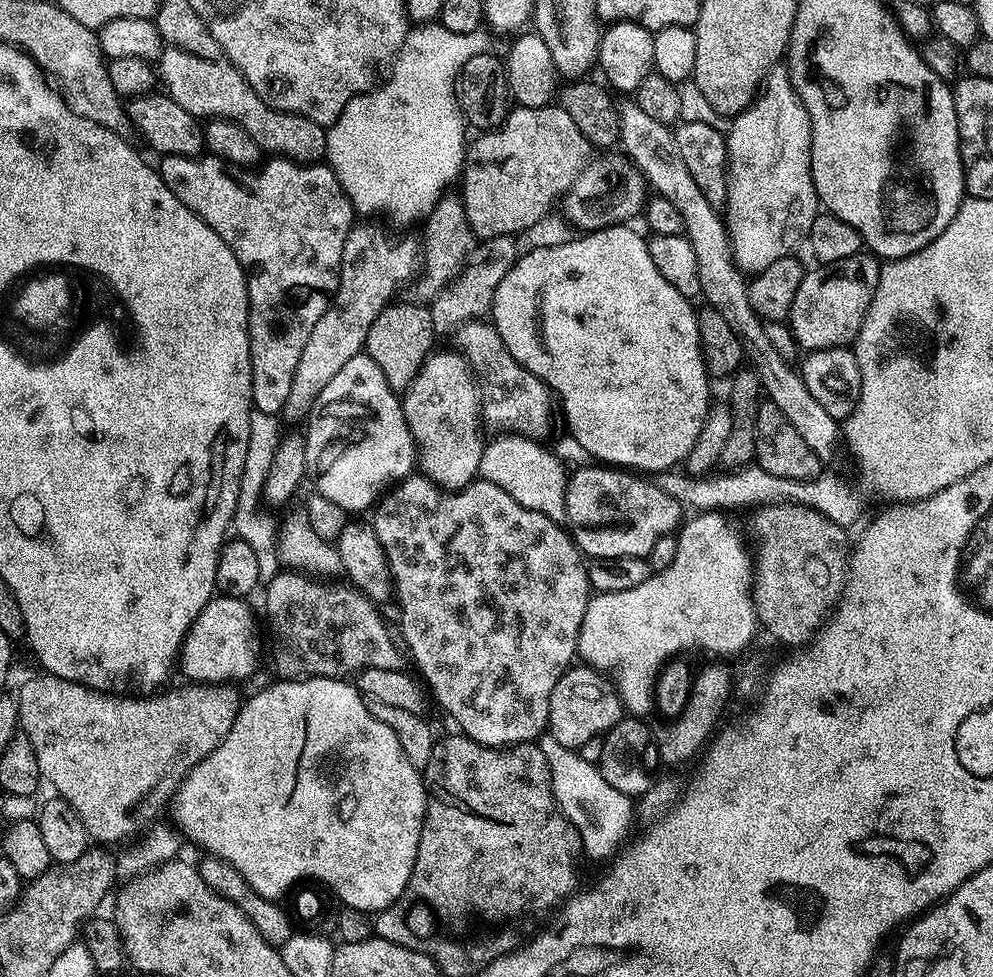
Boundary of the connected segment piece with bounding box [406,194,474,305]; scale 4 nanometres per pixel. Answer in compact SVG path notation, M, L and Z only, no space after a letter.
M446 194L441 197L439 203L436 204L434 210L423 221L424 227L424 252L422 248L422 260L424 256L424 265L415 273L414 279L411 281L412 289L406 296L407 303L427 305L435 300L437 294L443 288L451 284L456 273L460 271L465 263L466 257L474 247L474 237L472 228L468 225L466 212L464 210L464 201L459 195Z

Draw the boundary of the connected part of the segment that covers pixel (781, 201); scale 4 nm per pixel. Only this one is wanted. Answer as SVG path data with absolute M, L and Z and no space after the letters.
M776 65L771 69L767 79L762 85L761 94L753 101L751 108L737 115L732 121L731 130L727 131L725 144L727 146L727 166L725 176L727 178L727 192L724 201L726 215L726 229L728 241L731 244L732 257L736 260L736 267L744 274L755 274L766 270L766 266L778 262L778 258L786 258L793 255L799 244L803 245L808 239L808 231L814 226L814 218L819 215L820 203L812 176L812 124L809 122L808 112L793 90L792 80L789 78L787 69L783 65Z

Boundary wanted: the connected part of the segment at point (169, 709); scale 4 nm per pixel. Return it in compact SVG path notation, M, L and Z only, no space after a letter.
M39 674L32 676L20 688L18 703L20 706L20 723L23 735L30 738L30 746L34 746L34 754L38 754L38 766L41 776L50 778L57 786L59 799L65 800L82 818L82 822L88 827L88 835L93 841L104 842L100 840L120 840L123 836L128 836L136 828L136 807L143 800L152 800L157 796L158 799L167 801L180 787L185 776L190 769L202 758L206 758L226 738L230 726L234 726L234 718L238 718L242 695L235 683L232 682L184 682L181 688L172 688L169 692L160 692L157 696L128 696L132 694L113 694L111 692L102 692L95 688L88 688L84 684L75 684L72 680L63 680L57 676Z

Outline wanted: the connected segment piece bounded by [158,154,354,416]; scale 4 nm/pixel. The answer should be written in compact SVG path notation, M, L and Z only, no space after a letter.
M201 154L199 156L166 156L159 157L158 171L162 182L186 206L195 216L202 218L226 246L238 258L238 262L244 268L244 274L248 277L248 341L250 342L250 354L252 355L252 407L255 411L265 412L271 416L283 413L286 406L286 398L290 394L290 382L294 382L294 366L298 366L298 358L302 358L302 350L306 346L310 334L314 331L314 326L318 326L318 318L326 314L328 304L332 300L332 294L336 291L340 281L340 263L342 262L342 246L346 246L346 238L354 227L354 213L352 203L348 201L348 196L342 190L338 178L332 173L327 163L317 162L314 164L298 164L294 160L283 158L272 158L261 163L255 170L245 170L228 164L225 160L219 160L211 154Z

